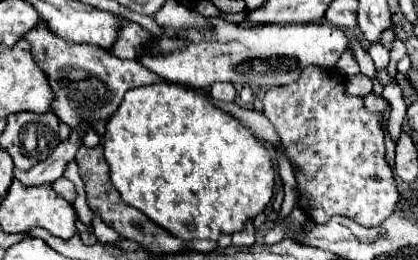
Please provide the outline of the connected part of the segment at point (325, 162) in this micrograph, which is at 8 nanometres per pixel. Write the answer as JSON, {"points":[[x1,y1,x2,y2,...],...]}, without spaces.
{"points":[[306,67,296,83,266,91,264,115,272,121,286,147,288,159,298,169,298,207,308,215,308,219,314,223,326,223,340,213,360,225,380,225,388,219,388,215,392,215,400,193,394,171,386,161,380,115,368,115,368,111,364,111,364,103,360,103,360,97,344,95,342,75,328,75,320,71,320,67]]}

